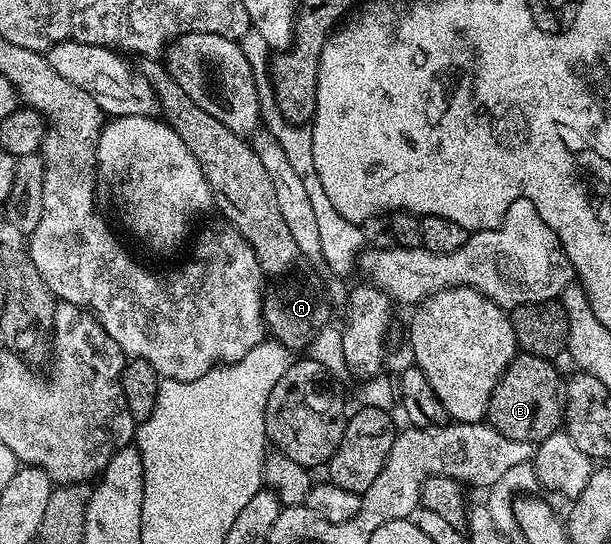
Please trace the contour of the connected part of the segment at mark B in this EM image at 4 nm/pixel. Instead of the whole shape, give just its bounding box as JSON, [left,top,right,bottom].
[487,354,564,445]

